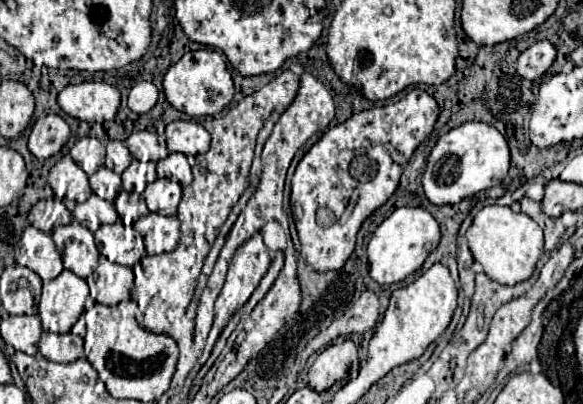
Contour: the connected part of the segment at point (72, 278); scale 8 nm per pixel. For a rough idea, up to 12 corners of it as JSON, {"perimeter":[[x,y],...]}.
{"perimeter":[[65,269],[43,283],[39,319],[69,333],[93,305],[85,279]]}

